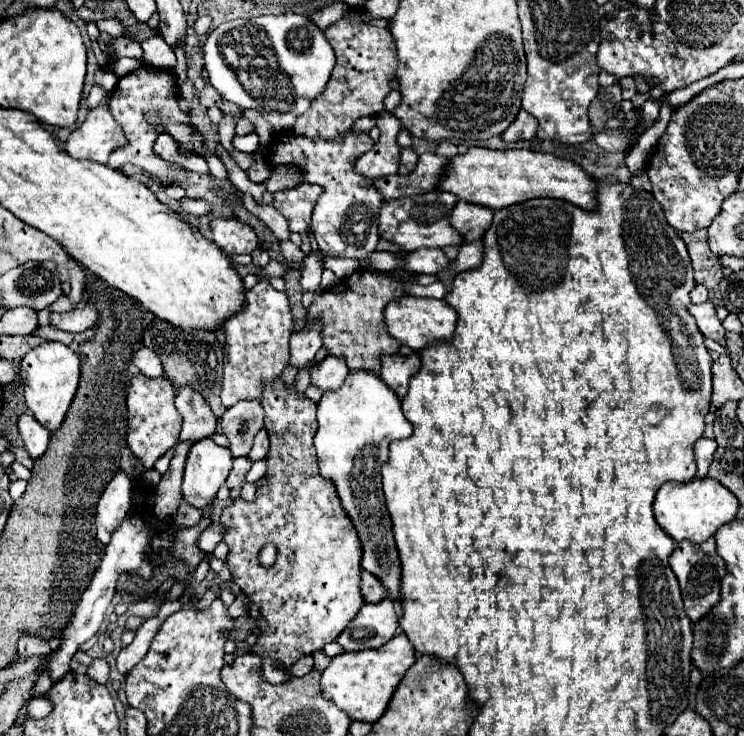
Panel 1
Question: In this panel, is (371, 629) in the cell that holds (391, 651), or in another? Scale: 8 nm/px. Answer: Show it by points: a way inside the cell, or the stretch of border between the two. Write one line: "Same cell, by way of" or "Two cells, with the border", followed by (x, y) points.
Two cells, with the border (345, 651), (353, 652), (381, 648), (386, 642), (394, 639), (402, 632)

